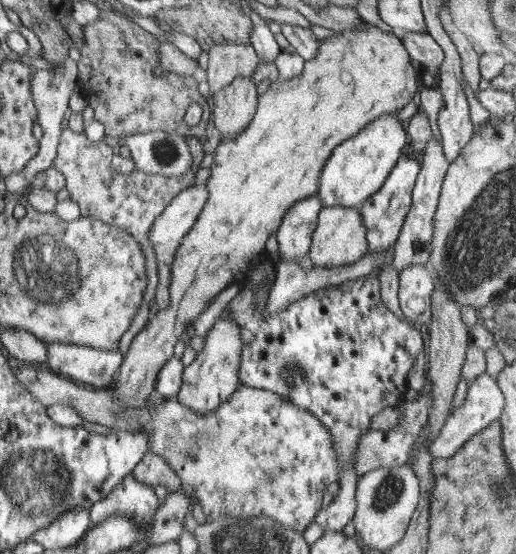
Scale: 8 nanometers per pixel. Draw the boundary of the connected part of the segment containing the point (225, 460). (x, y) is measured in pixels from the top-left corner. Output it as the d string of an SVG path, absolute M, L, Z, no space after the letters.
M17 364L17 379L21 379L21 387L25 387L24 390L42 404L66 404L80 411L86 421L105 425L112 431L136 431L140 427L147 427L148 451L159 455L174 470L180 482L193 489L206 522L219 518L251 519L267 516L302 533L308 525L315 522L316 515L321 510L321 496L326 485L338 479L337 457L332 448L332 435L328 427L312 412L298 408L272 391L239 385L239 389L228 397L228 401L223 402L215 411L197 415L175 395L164 397L155 393L149 395L143 406L125 409L109 388L94 390L48 369L35 370L24 364Z

